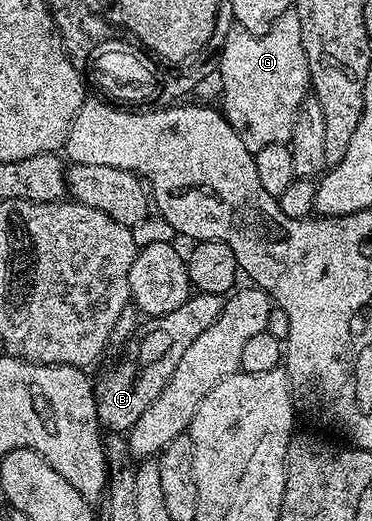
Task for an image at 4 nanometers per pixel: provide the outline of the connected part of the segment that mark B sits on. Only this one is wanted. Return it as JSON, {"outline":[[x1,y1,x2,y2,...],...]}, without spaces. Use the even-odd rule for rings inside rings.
{"outline":[[193,293,179,309,171,309,171,313,156,316,153,323,145,332,140,332,141,340,138,343,128,344,129,352,114,365,110,371,105,371,95,383,97,393,97,421,102,428,110,432,128,433,143,417,143,412,155,397,163,391,171,373,179,365,183,353,207,325,211,325,223,313,226,296,212,295,211,293]]}

